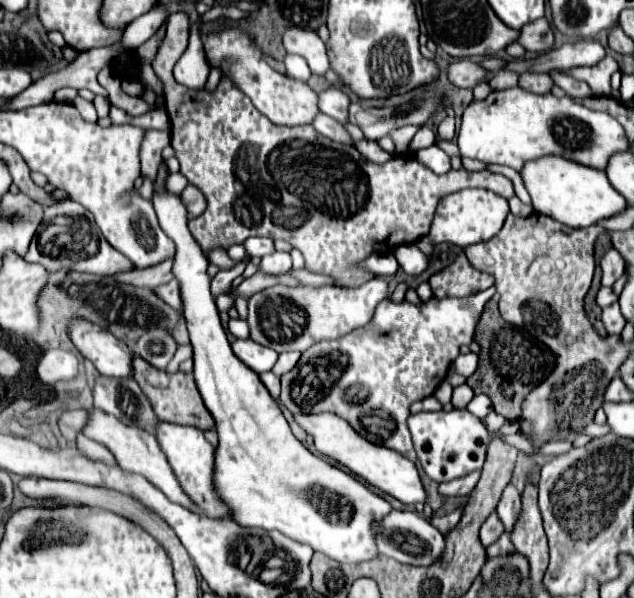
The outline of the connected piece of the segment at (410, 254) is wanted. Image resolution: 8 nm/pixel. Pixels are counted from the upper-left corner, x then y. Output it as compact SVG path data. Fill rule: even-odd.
M415 243L397 246L394 252L399 266L410 276L417 276L427 268L427 256L417 248Z

